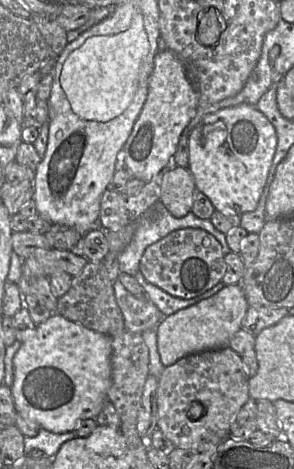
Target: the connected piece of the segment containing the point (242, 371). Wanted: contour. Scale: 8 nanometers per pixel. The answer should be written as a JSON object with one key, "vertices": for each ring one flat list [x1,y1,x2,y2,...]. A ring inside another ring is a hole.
{"vertices":[[230,347,183,357,173,365,165,367,158,378,157,428,176,448,182,449,196,447,209,435,217,435,221,440,230,437,231,423,250,399,249,379,241,356],[193,402,199,402,203,406,203,416,198,420,188,417]]}

